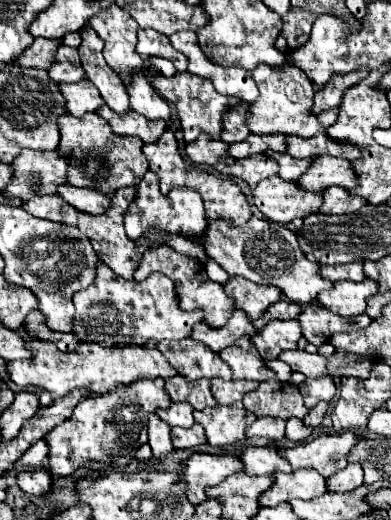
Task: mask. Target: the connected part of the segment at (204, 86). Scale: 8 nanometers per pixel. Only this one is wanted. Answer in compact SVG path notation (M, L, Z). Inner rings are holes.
M178 73L176 77L174 75L172 77L156 75L150 81L150 85L154 85L154 89L158 91L158 95L162 99L166 99L168 103L174 105L186 143L192 143L194 139L198 139L198 135L218 139L218 135L220 135L220 115L224 115L224 111L228 111L228 107L234 107L234 105L240 103L236 97L220 95L214 89L212 81L198 77L198 75L192 75L192 73Z

